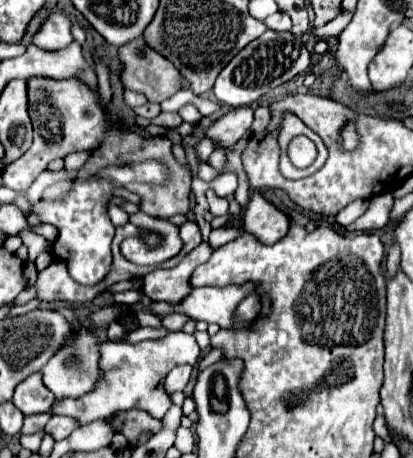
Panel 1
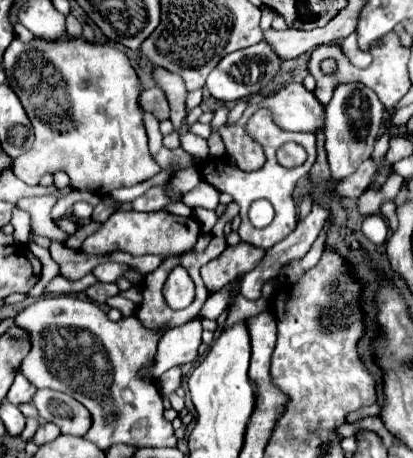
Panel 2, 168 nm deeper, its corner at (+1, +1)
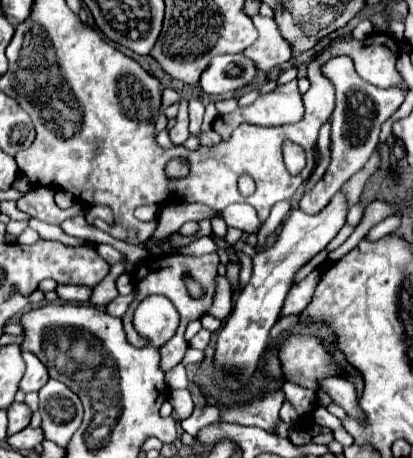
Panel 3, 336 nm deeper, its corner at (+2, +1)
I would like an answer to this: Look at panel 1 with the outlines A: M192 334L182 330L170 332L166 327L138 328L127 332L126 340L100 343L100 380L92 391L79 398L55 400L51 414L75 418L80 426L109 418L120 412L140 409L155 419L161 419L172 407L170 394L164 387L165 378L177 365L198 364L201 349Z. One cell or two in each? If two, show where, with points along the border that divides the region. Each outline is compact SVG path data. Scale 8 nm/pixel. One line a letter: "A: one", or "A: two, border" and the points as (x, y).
A: two, border (169, 332), (160, 338), (143, 339), (139, 342), (125, 341)

